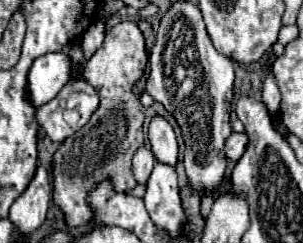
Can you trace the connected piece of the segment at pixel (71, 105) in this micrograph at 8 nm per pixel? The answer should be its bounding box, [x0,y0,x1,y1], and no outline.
[35,77,97,143]

